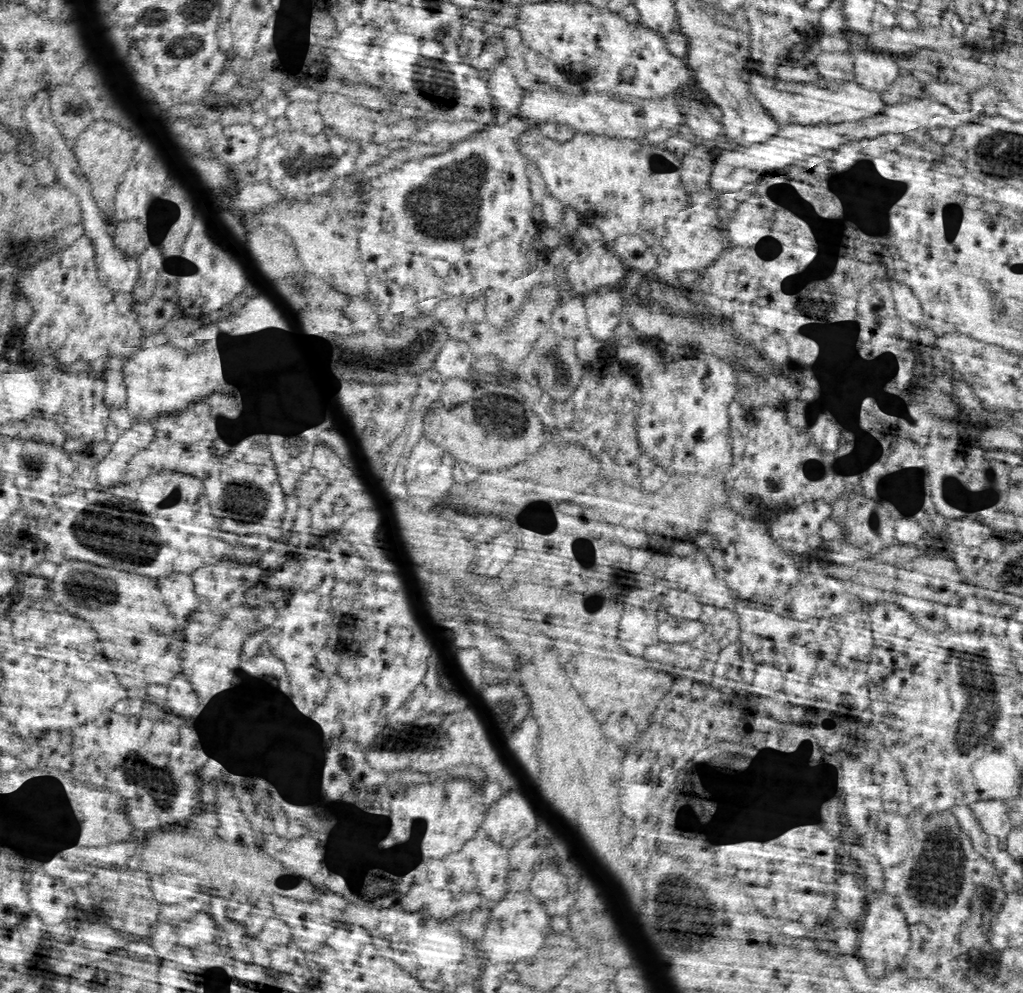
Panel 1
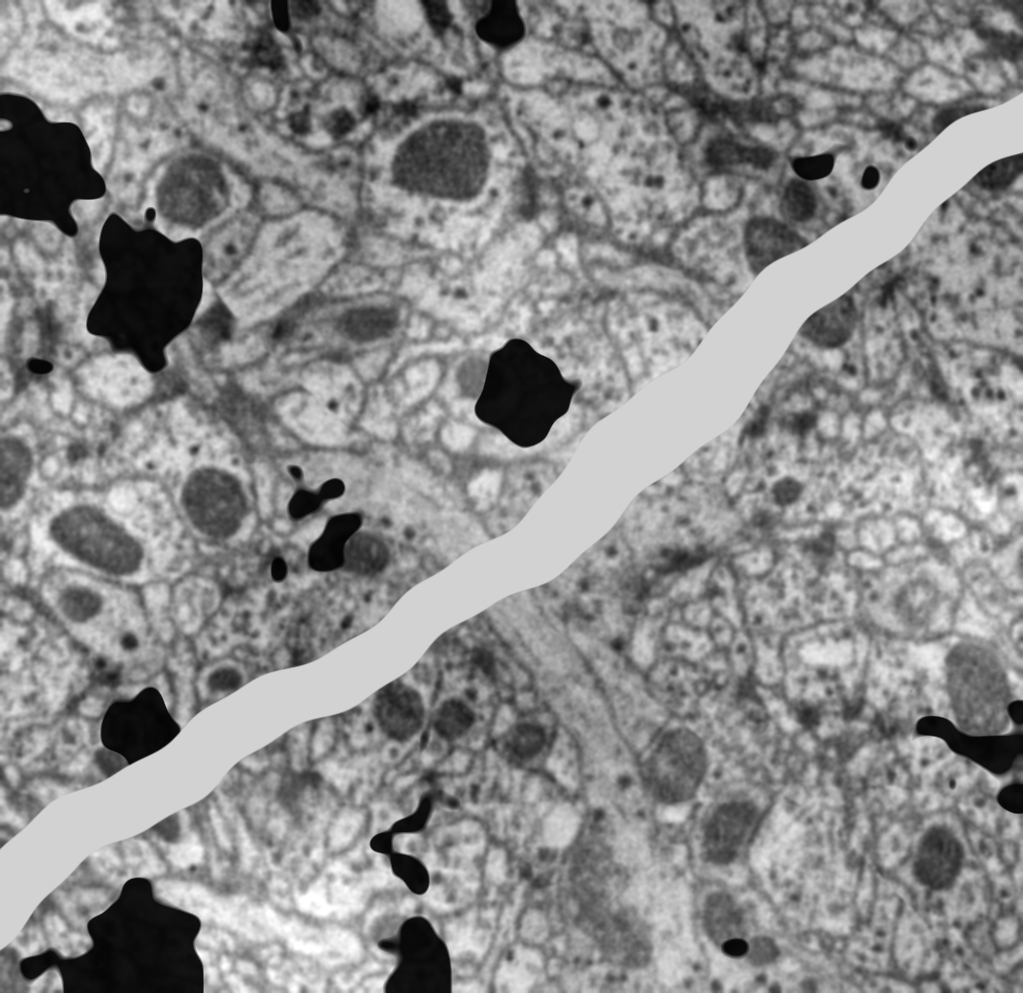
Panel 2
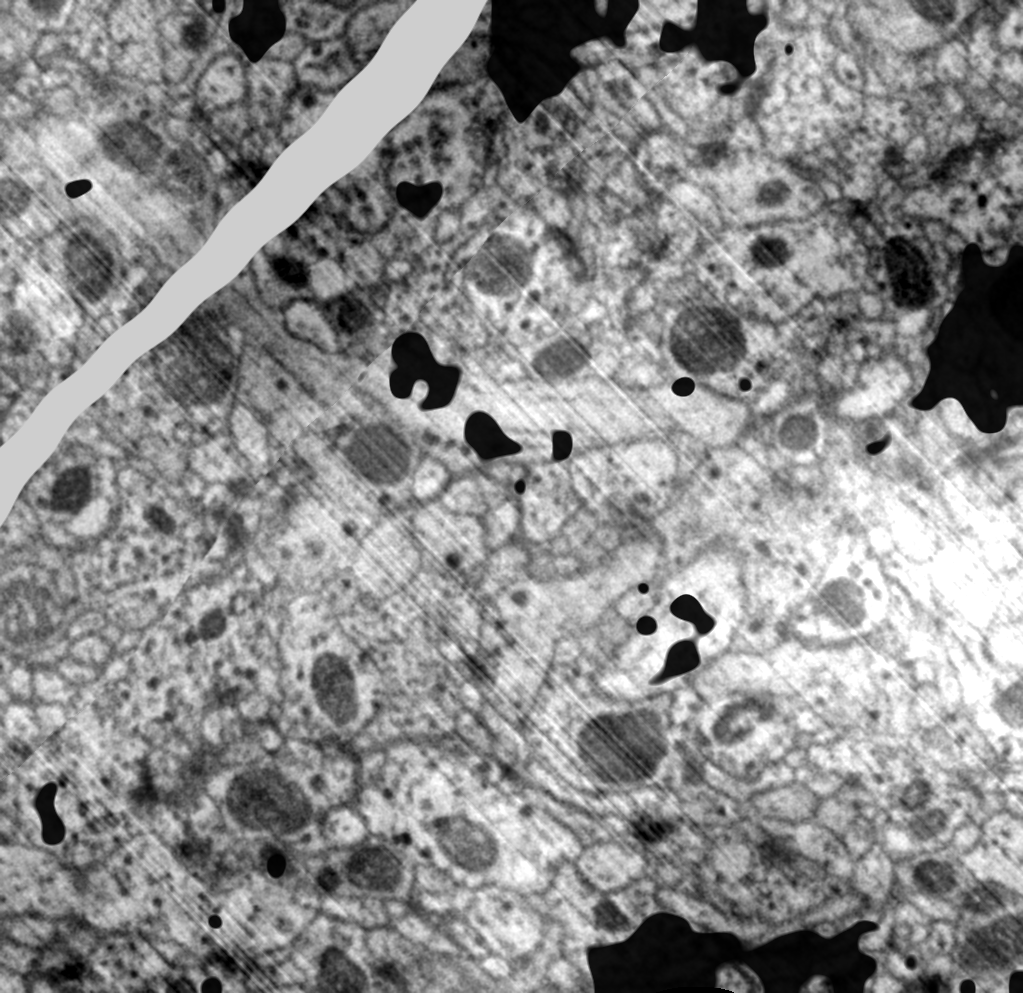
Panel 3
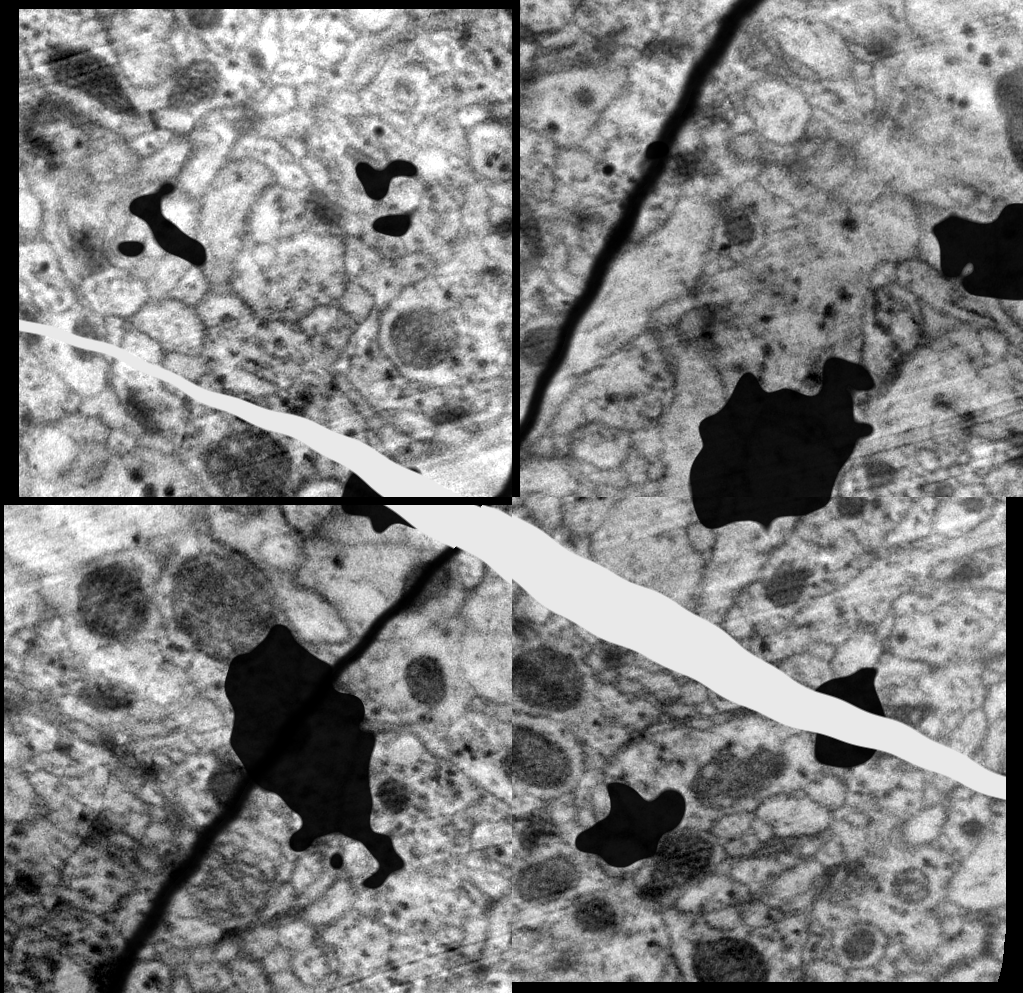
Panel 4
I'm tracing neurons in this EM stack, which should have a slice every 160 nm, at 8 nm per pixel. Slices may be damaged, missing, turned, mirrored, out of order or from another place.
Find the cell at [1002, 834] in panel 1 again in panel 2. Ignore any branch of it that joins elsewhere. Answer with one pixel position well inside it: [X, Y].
[980, 810]

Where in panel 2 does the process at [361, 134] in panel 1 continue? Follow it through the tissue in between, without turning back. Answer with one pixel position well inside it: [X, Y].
[341, 53]

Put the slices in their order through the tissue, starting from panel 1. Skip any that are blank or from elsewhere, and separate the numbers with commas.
1, 2, 3, 4

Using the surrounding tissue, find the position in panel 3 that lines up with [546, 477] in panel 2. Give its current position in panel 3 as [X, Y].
[378, 492]

